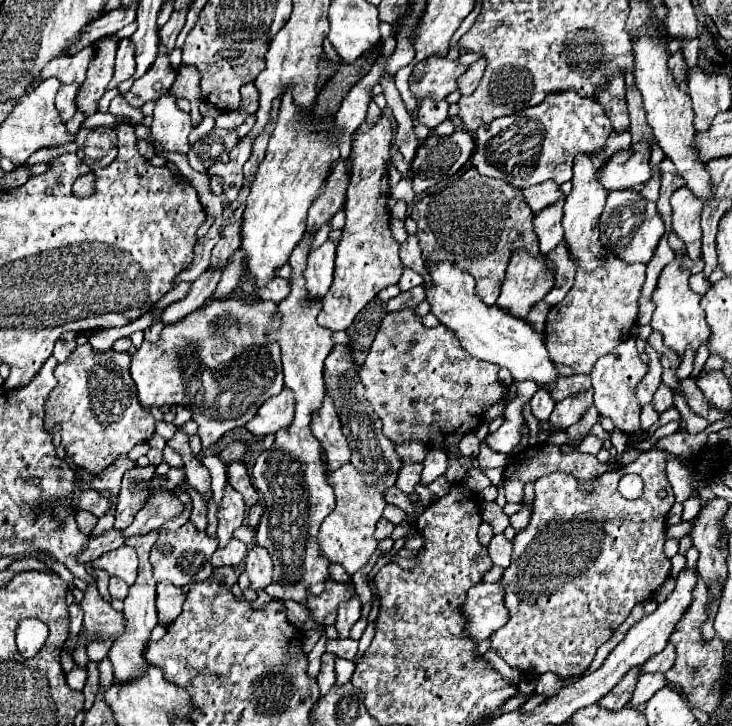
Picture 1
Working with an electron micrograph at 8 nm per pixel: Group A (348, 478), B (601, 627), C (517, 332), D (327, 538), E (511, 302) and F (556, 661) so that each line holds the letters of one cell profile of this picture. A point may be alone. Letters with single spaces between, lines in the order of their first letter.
A D
B F
C
E

